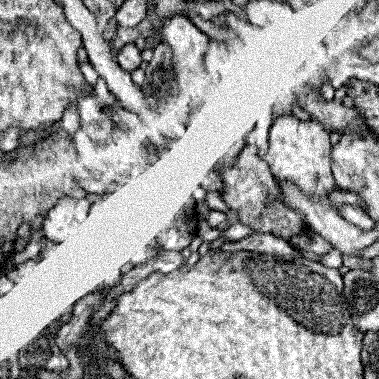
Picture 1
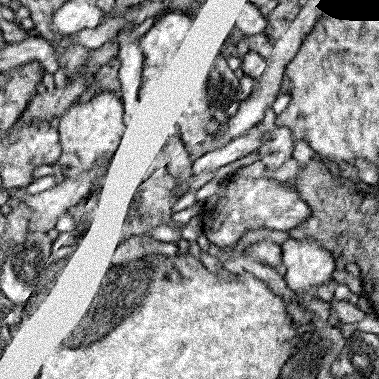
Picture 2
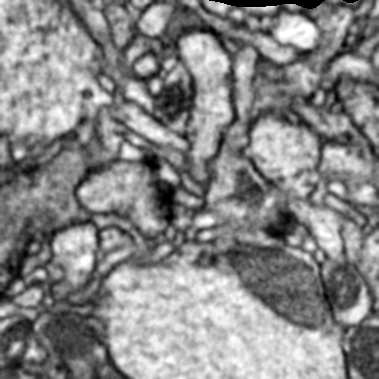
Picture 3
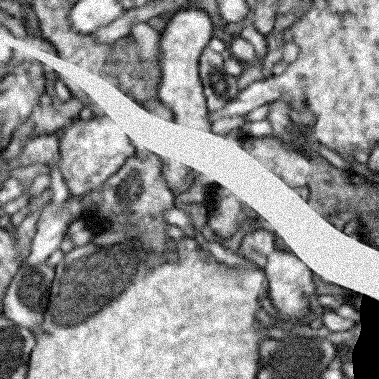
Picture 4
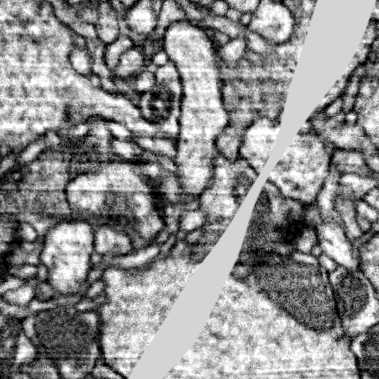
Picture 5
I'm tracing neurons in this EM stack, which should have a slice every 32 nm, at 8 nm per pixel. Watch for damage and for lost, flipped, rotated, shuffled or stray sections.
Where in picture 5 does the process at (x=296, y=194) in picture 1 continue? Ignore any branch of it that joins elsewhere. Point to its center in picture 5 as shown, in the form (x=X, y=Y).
(x=335, y=244)

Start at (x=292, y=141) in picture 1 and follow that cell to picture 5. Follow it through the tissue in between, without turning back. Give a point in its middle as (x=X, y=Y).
(x=294, y=161)

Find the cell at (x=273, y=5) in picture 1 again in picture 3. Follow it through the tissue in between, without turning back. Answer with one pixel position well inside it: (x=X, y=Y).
(x=298, y=30)

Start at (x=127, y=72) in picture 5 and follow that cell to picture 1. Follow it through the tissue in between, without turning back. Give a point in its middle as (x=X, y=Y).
(x=129, y=59)

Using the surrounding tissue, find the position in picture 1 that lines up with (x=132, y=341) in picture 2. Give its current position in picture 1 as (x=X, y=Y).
(x=268, y=325)

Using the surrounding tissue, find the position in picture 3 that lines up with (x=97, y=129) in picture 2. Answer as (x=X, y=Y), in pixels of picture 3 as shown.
(x=278, y=147)

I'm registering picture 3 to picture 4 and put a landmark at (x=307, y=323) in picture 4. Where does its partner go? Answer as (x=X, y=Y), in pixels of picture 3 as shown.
(x=57, y=299)

